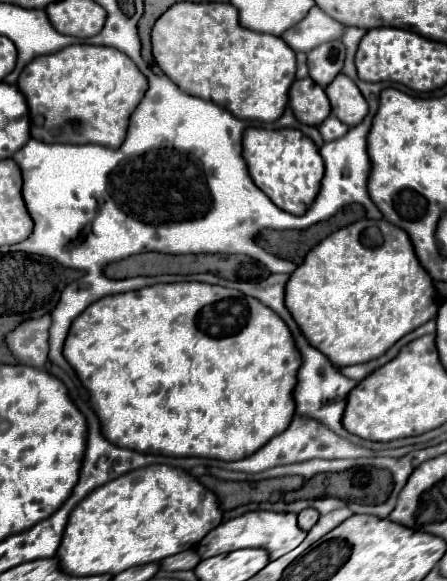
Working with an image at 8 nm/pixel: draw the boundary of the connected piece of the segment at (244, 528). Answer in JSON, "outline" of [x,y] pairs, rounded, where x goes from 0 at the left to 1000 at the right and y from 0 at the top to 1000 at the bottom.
{"outline":[[[570,878],[548,881],[530,892],[517,892],[508,898],[494,898],[485,909],[477,909],[441,940],[436,950],[450,960],[472,960],[485,954],[508,954],[535,943],[588,943],[602,950],[606,964],[629,960],[633,954],[651,950],[669,933],[678,933],[682,916],[664,905],[664,885],[655,881],[597,881],[597,878]]]}

